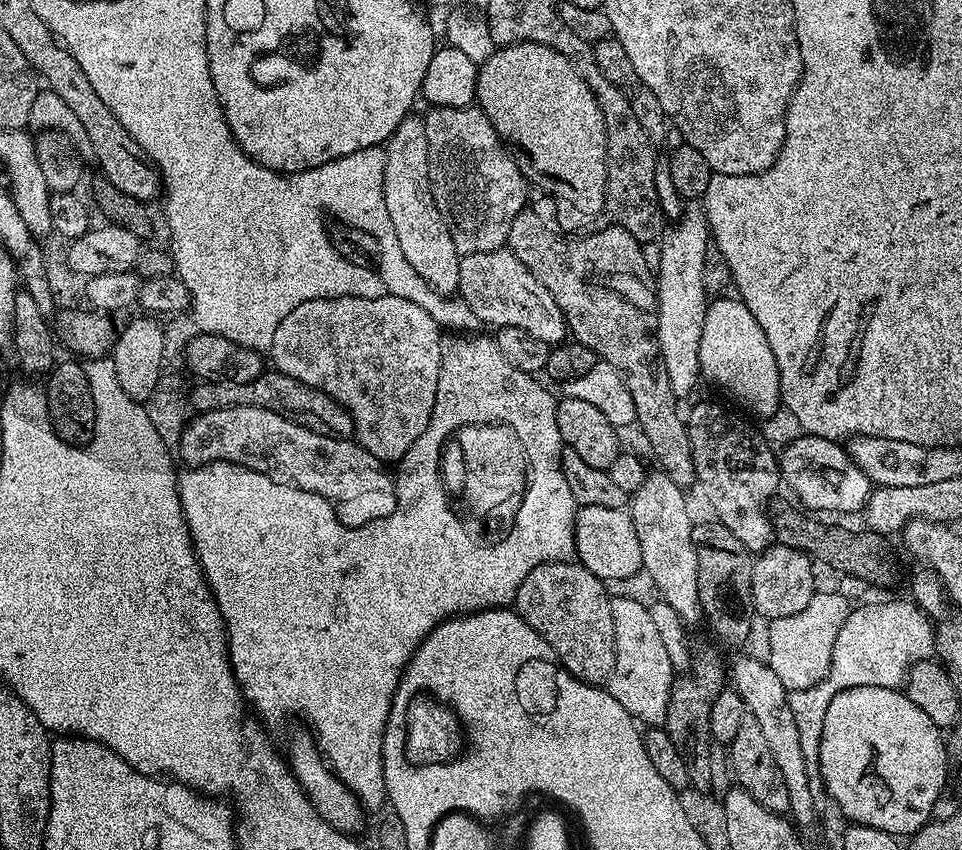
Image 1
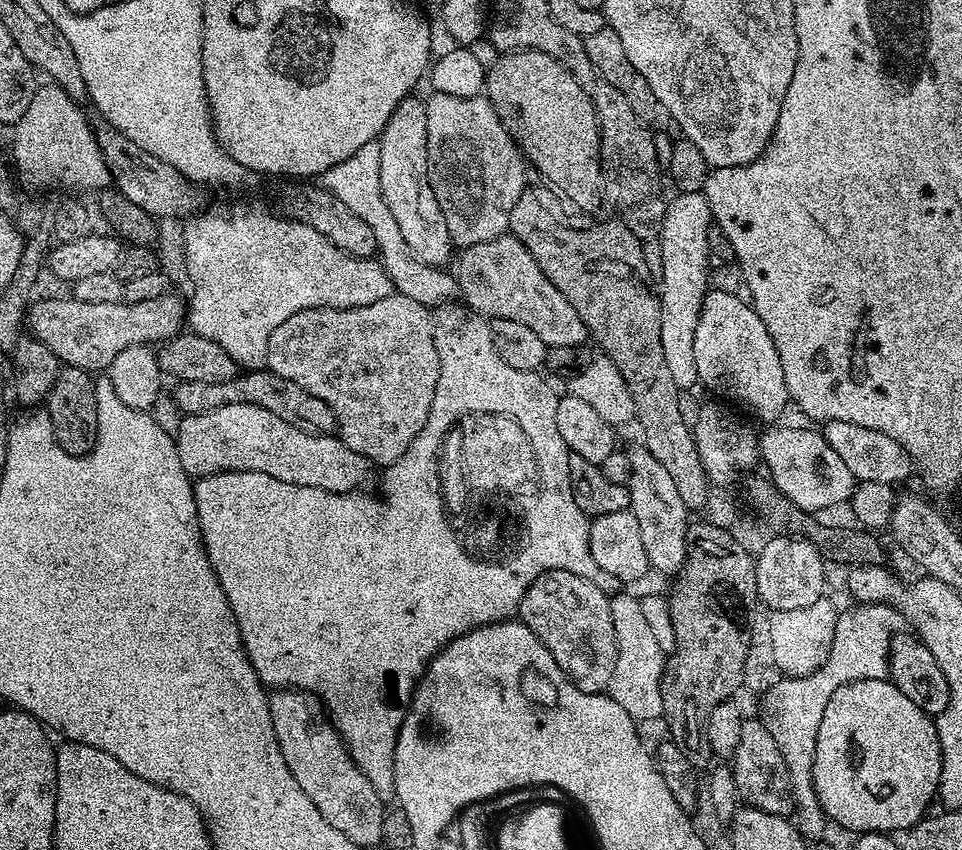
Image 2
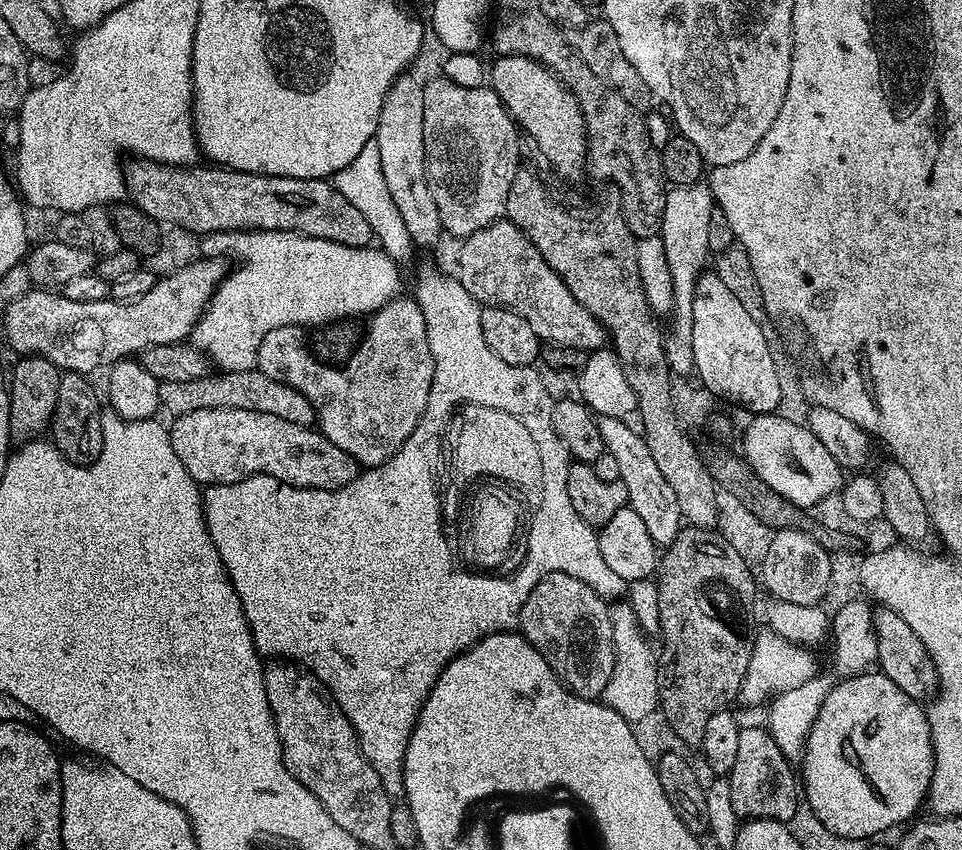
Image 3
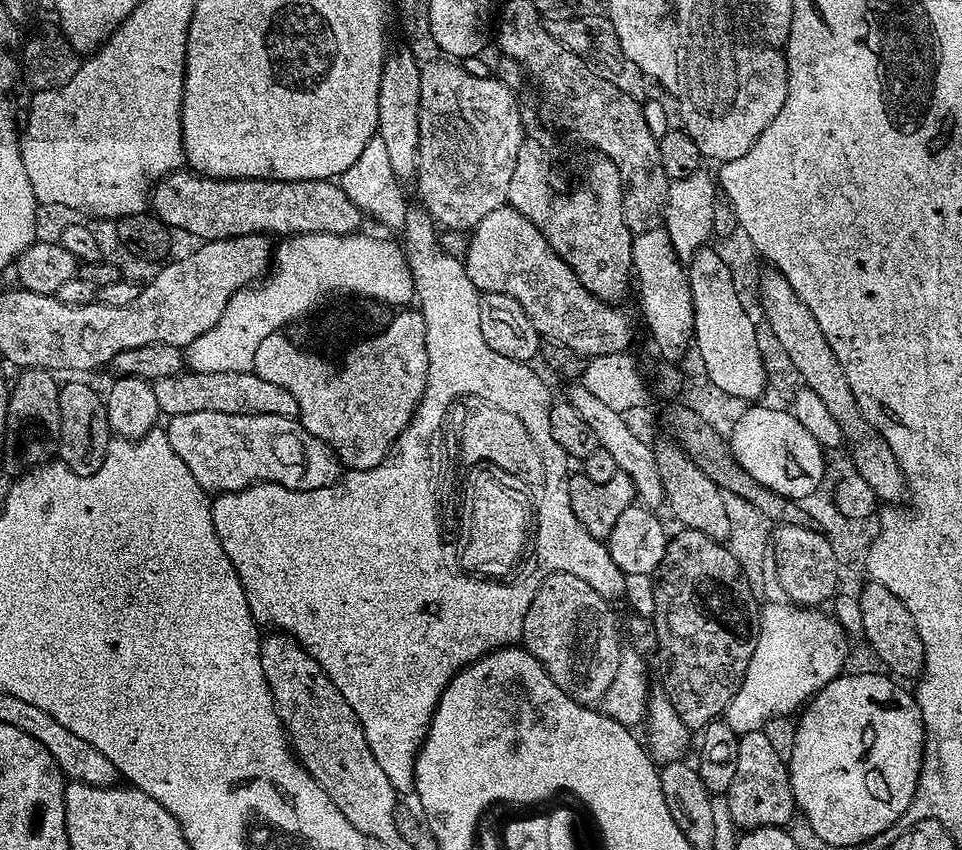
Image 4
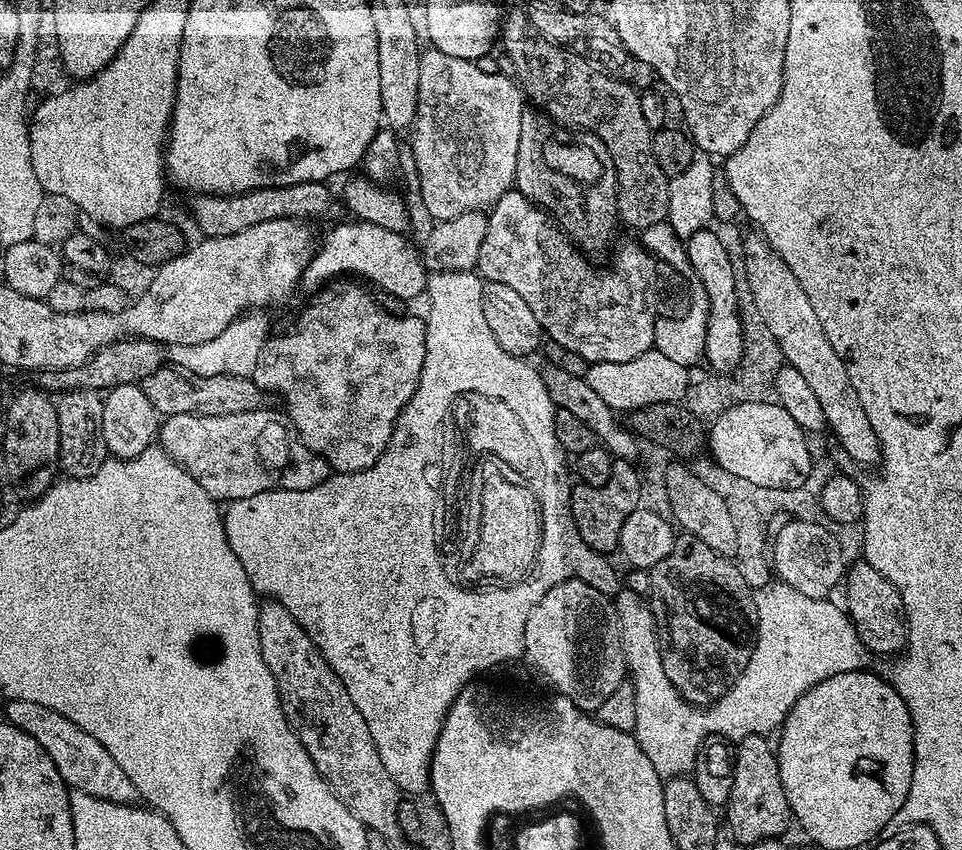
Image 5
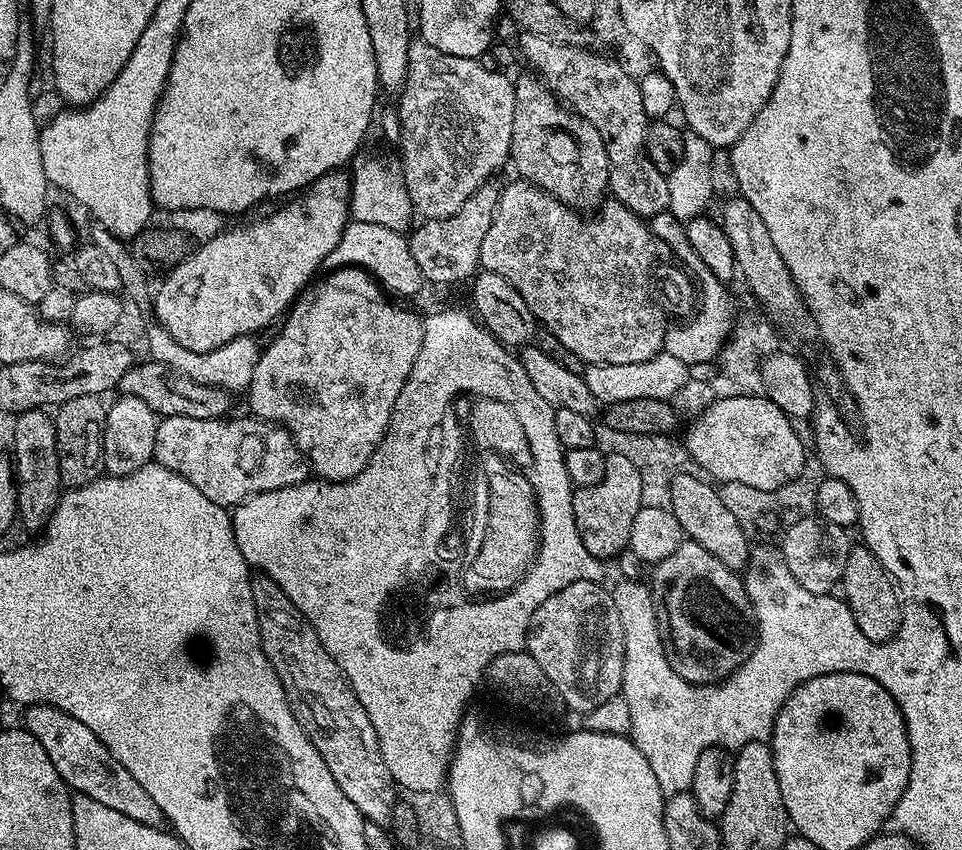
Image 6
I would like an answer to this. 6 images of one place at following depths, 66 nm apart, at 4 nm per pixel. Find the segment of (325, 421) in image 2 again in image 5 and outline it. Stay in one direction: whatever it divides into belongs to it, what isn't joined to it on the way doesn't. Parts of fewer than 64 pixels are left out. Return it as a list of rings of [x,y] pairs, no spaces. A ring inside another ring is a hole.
[[[165,366],[154,370],[150,378],[143,380],[142,387],[146,398],[150,398],[154,410],[159,412],[161,417],[195,412],[199,416],[242,414],[252,412],[262,404],[260,387],[254,383],[251,376],[231,376],[230,374],[199,376],[183,372],[181,368],[175,366]]]

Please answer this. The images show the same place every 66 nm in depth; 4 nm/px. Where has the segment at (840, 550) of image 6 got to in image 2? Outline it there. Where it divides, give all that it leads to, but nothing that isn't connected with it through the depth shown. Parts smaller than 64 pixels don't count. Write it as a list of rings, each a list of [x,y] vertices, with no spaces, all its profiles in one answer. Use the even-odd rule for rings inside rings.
[[[781,536],[776,543],[769,544],[762,557],[756,561],[756,595],[761,605],[765,604],[772,612],[782,610],[802,610],[825,595],[825,559],[819,550],[808,540],[798,537]]]

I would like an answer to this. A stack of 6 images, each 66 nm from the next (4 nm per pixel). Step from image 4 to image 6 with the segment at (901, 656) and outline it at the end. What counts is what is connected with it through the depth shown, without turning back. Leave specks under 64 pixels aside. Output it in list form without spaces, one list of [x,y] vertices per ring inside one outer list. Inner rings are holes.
[[[863,546],[849,547],[846,558],[846,570],[842,581],[843,599],[848,609],[854,614],[854,622],[862,634],[866,634],[869,644],[881,644],[893,640],[900,629],[902,619],[902,596],[891,576],[874,558],[869,548]]]

